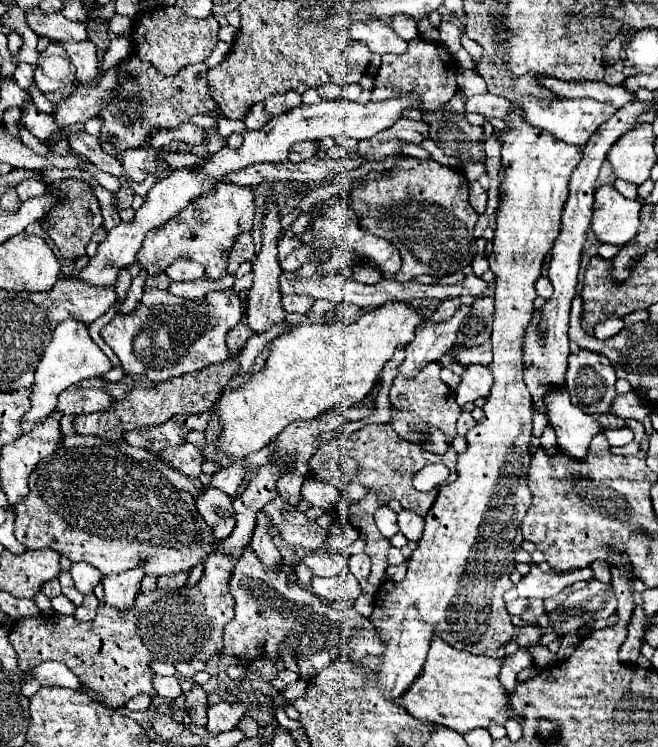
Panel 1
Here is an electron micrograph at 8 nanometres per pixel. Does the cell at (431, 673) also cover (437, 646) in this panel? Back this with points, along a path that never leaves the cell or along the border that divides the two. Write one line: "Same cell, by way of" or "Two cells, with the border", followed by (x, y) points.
Same cell, by way of (432, 668)

